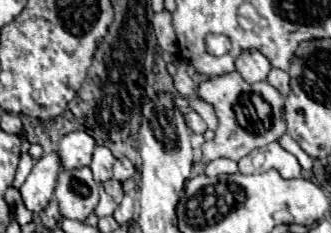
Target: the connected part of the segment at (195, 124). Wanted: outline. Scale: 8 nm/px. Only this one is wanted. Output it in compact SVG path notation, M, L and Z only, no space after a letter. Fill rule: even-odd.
M189 110L189 112L185 114L185 122L187 122L187 126L189 126L195 134L203 134L203 132L207 130L207 124L203 122L203 118L201 118L195 110Z

